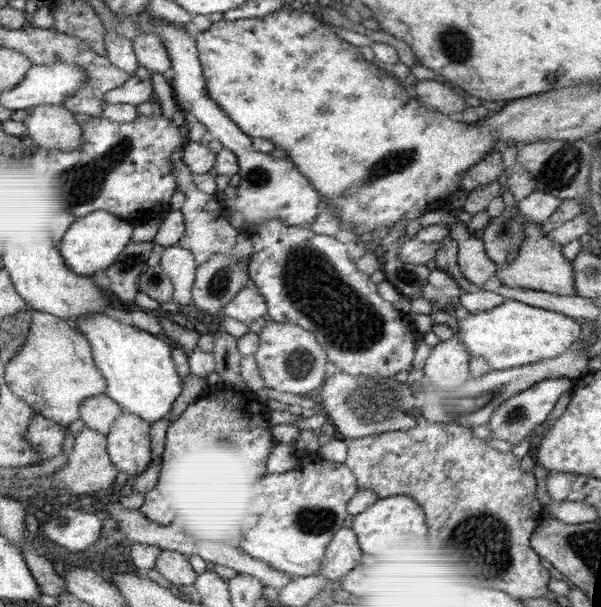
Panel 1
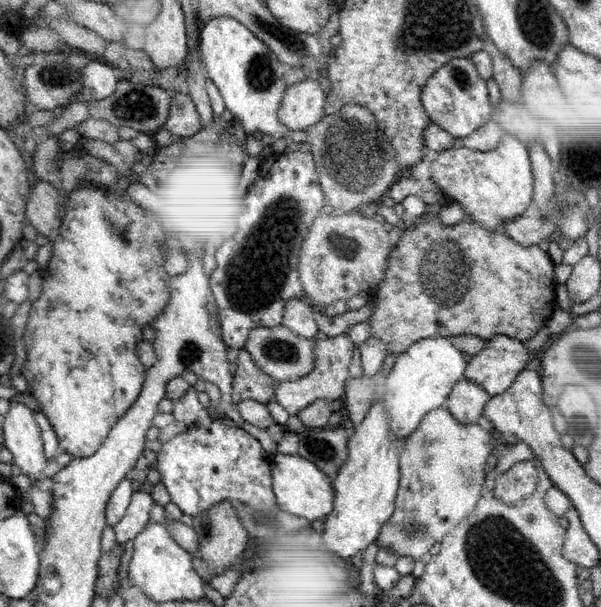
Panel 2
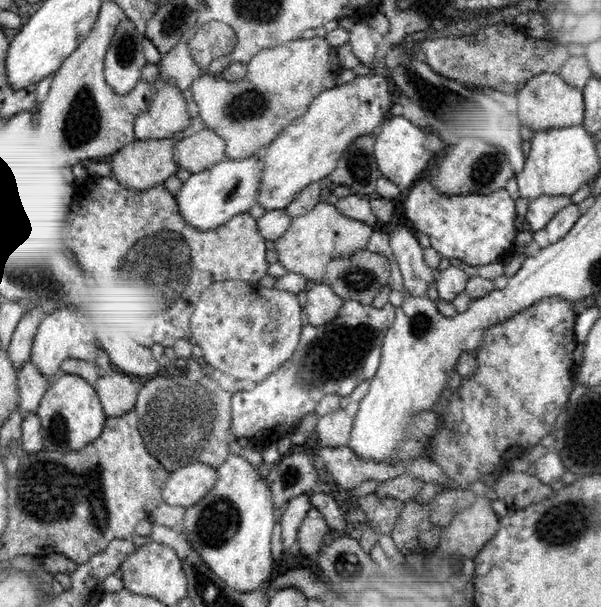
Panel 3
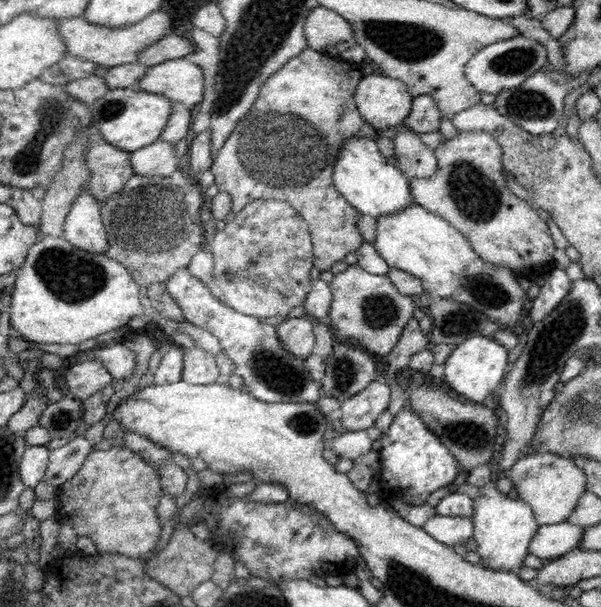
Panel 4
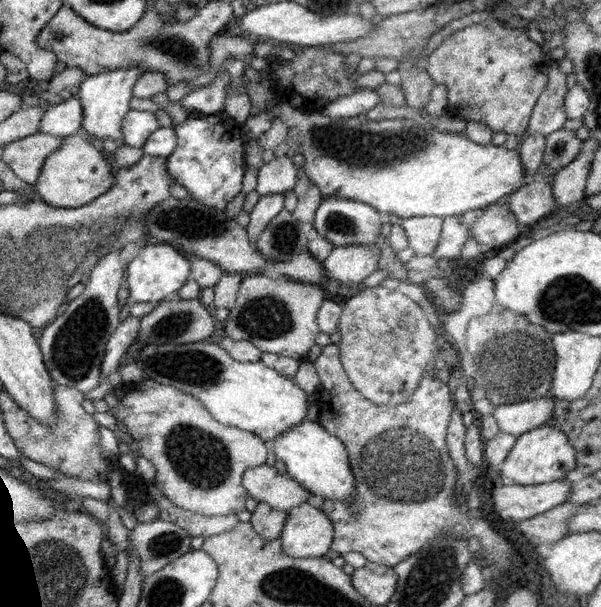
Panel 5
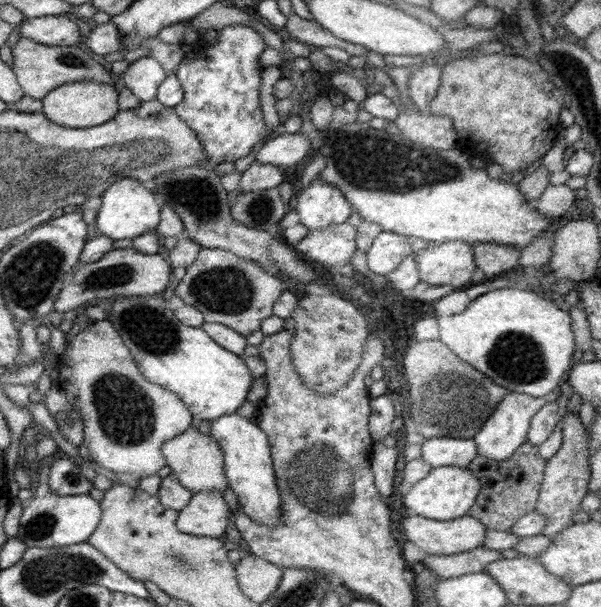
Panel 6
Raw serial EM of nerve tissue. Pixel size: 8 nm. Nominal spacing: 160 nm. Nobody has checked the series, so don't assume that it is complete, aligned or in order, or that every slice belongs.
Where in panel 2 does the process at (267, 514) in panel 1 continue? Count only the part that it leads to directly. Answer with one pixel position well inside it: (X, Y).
(494, 188)

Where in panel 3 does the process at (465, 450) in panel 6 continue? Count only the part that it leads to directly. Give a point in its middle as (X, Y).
(117, 393)

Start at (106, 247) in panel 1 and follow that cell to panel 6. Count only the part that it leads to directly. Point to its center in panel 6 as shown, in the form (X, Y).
(129, 209)

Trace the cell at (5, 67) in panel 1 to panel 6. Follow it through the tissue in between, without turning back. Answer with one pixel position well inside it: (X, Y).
(83, 104)

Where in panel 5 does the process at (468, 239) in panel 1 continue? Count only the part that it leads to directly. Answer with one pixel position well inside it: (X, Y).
(530, 204)

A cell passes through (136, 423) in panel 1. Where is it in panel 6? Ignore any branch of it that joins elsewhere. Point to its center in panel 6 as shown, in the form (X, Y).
(206, 515)

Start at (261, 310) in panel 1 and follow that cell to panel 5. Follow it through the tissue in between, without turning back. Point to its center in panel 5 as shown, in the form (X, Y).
(350, 265)

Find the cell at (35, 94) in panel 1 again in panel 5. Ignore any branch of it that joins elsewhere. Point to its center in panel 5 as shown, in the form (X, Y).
(104, 97)

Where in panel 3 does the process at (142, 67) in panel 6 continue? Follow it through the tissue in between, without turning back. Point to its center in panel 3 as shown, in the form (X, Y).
(564, 219)

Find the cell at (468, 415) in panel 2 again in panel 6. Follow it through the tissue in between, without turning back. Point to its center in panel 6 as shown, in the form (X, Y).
(195, 460)

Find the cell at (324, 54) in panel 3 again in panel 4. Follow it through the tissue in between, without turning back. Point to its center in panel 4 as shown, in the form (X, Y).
(470, 191)

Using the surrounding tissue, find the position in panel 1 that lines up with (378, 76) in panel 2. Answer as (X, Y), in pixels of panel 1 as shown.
(446, 460)

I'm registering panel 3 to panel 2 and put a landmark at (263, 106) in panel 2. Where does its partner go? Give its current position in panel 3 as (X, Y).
(238, 499)

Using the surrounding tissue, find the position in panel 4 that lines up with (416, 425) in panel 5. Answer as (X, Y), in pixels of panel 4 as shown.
(251, 178)

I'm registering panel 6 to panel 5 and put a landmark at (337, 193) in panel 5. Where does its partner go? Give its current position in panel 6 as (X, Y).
(325, 189)

